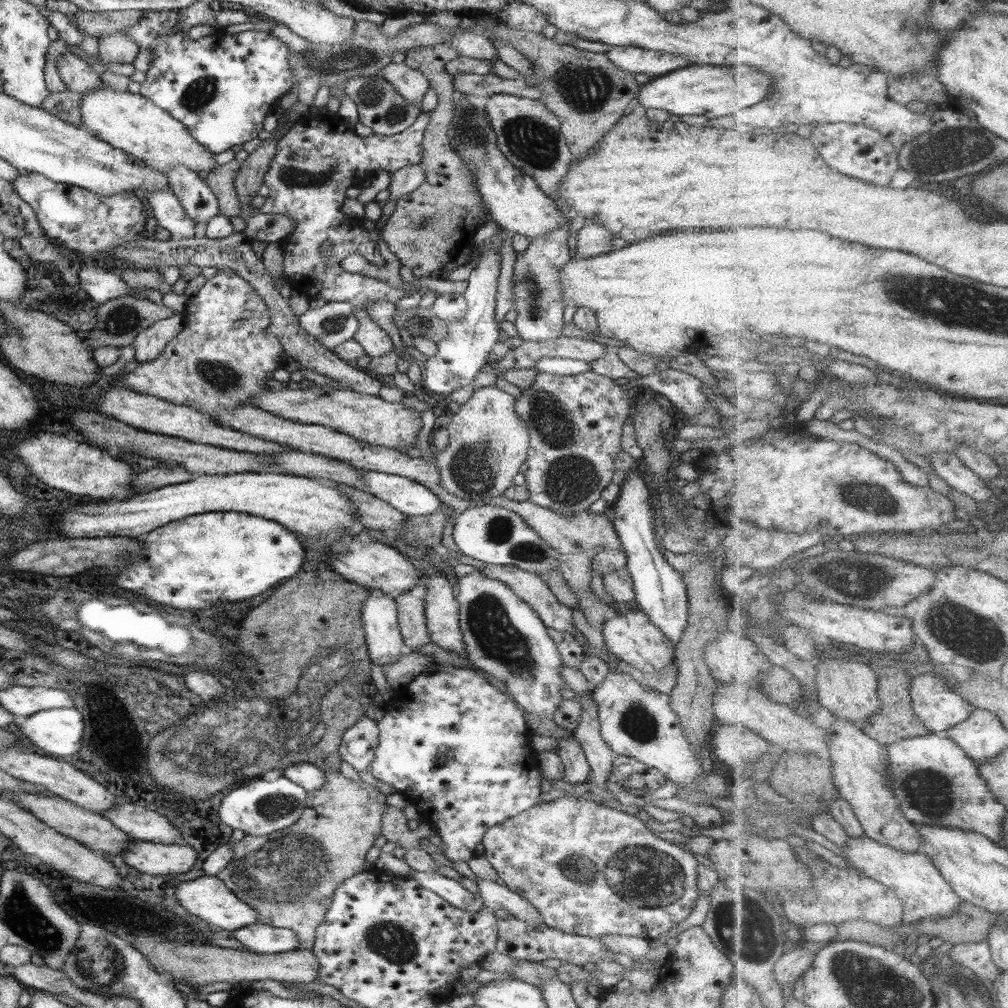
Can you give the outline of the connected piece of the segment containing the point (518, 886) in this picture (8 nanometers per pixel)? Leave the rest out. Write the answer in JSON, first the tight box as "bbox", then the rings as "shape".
{"bbox":[481,796,701,940],"shape":[[[565,796],[549,802],[538,802],[522,814],[486,829],[481,843],[484,845],[484,855],[482,856],[496,869],[500,882],[536,906],[546,925],[562,932],[576,933],[597,939],[606,934],[638,936],[648,940],[662,936],[674,936],[674,927],[681,926],[682,921],[690,915],[699,898],[696,878],[698,878],[697,868],[701,860],[697,860],[694,853],[683,850],[676,843],[656,836],[647,823],[640,821],[636,815],[627,814],[584,798]]]}

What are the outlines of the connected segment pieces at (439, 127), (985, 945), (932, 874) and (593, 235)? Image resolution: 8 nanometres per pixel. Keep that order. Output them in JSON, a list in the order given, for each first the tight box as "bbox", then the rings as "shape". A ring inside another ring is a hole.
[{"bbox":[382,43,485,280],"shape":[[[441,43],[426,47],[414,48],[405,53],[405,64],[422,72],[428,77],[429,84],[438,95],[438,106],[429,112],[430,122],[424,129],[422,148],[424,150],[419,166],[424,170],[425,180],[416,190],[398,199],[396,210],[388,218],[383,227],[382,236],[388,248],[398,256],[404,266],[408,266],[416,277],[430,276],[438,280],[447,280],[448,275],[456,268],[470,263],[478,257],[478,244],[473,240],[477,228],[484,222],[485,203],[479,195],[477,185],[474,185],[471,172],[463,164],[461,156],[450,145],[449,132],[455,113],[455,89],[452,85],[452,77],[445,71],[446,64],[455,60],[459,55],[449,44]]]},{"bbox":[950,940,1003,983],"shape":[[[987,940],[951,946],[950,956],[954,963],[968,967],[978,976],[989,979],[992,983],[1003,974],[1003,970],[994,960],[994,950]]]},{"bbox":[843,835,964,926],"shape":[[[866,835],[852,837],[846,848],[843,848],[843,852],[862,873],[890,886],[898,892],[902,900],[912,900],[912,908],[908,908],[904,920],[906,926],[918,924],[932,917],[948,917],[964,903],[963,898],[957,890],[954,890],[933,858],[922,851],[918,853],[902,851]]]},{"bbox":[577,221,614,258],"shape":[[[587,221],[578,231],[577,236],[577,254],[579,257],[594,258],[594,256],[602,256],[614,250],[612,240],[614,236],[610,234],[608,228],[598,226],[594,222]]]}]

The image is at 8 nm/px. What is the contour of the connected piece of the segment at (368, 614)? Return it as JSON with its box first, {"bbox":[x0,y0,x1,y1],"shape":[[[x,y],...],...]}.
{"bbox":[362,589,407,666],"shape":[[[368,589],[368,592],[370,592],[370,595],[362,603],[363,632],[365,633],[371,663],[382,666],[396,661],[398,655],[406,652],[407,649],[397,623],[397,604],[395,599],[378,589]]]}

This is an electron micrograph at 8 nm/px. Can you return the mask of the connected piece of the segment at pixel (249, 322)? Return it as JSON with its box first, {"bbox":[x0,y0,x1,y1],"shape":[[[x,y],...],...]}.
{"bbox":[125,267,285,414],"shape":[[[224,267],[219,268],[212,278],[206,279],[198,293],[188,299],[181,332],[166,345],[158,358],[138,363],[134,371],[126,374],[125,382],[136,393],[158,397],[176,405],[190,405],[204,414],[212,414],[212,409],[222,411],[242,403],[252,404],[250,395],[254,397],[254,393],[268,388],[265,380],[273,378],[272,372],[280,366],[280,354],[285,351],[280,339],[266,330],[270,326],[271,315],[264,299],[245,278]]]}

